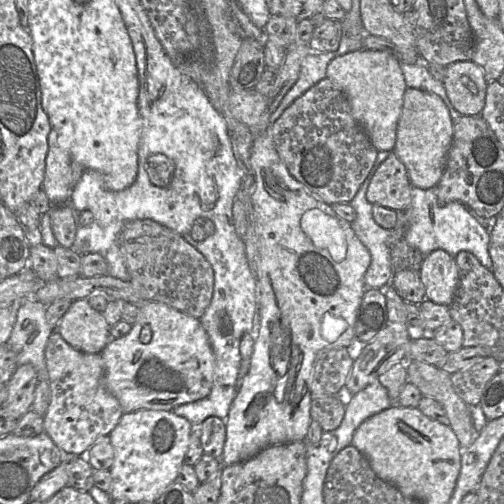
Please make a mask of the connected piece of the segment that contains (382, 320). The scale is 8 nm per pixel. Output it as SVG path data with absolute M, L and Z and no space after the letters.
M366 289L355 321L356 343L367 344L388 324L384 289Z

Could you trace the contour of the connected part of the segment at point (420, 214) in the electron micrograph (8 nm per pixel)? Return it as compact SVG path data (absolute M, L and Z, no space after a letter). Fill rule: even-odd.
M411 187L411 204L404 211L407 244L424 256L434 250L444 250L453 257L461 251L471 252L487 269L492 270L489 254L490 229L486 229L460 202L440 205L437 200L437 188L420 189Z

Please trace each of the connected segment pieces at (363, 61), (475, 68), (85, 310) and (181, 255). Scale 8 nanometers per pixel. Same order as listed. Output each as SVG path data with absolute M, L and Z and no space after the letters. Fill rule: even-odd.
M361 49L334 58L327 67L326 77L345 93L353 118L375 149L378 152L393 152L403 96L407 89L401 62L388 52Z
M471 60L445 66L443 84L450 102L462 116L481 114L488 83L479 65Z
M87 299L73 300L56 330L73 348L98 354L112 339L110 326L102 313L91 307Z
M151 220L126 221L118 234L118 246L130 274L130 282L143 300L166 304L199 319L213 294L214 272L210 263L184 237Z

